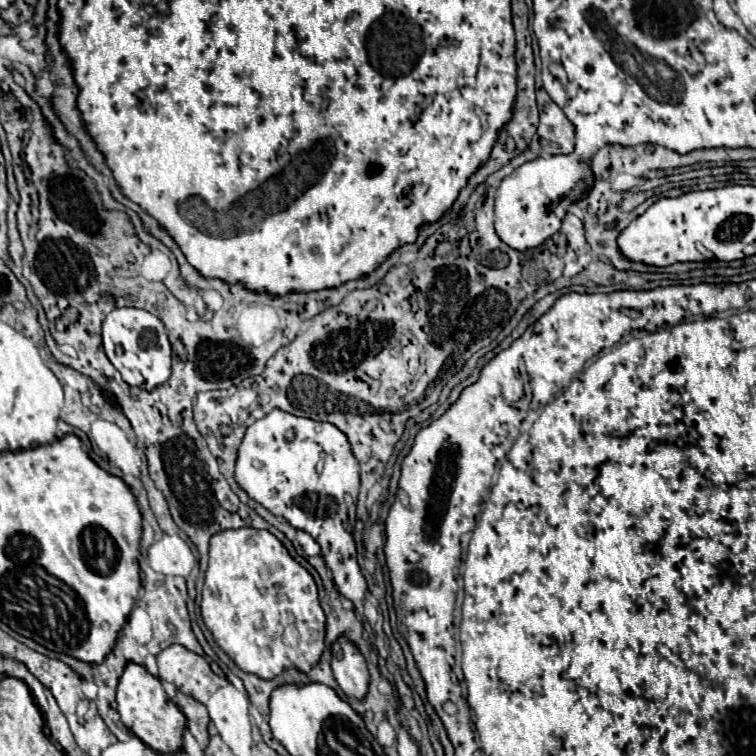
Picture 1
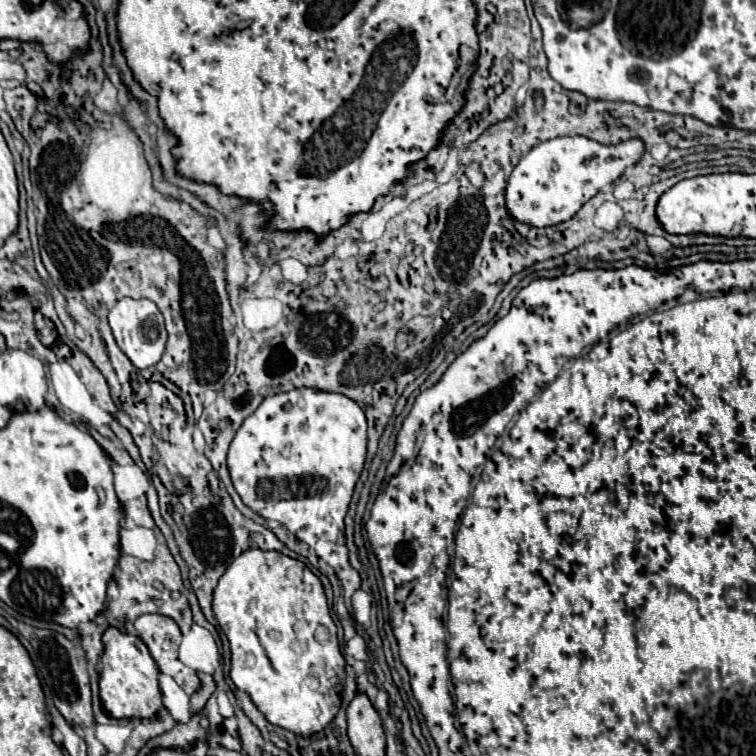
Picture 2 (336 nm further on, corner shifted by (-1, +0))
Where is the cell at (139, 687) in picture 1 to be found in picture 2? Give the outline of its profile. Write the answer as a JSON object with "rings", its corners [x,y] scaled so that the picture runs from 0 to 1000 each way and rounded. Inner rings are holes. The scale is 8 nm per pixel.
{"rings":[[[143,831],[135,841],[138,847],[138,886],[132,894],[132,923],[140,942],[148,950],[204,950],[214,937],[214,915],[209,905],[209,881],[198,868],[193,852],[175,839],[156,831]]]}

